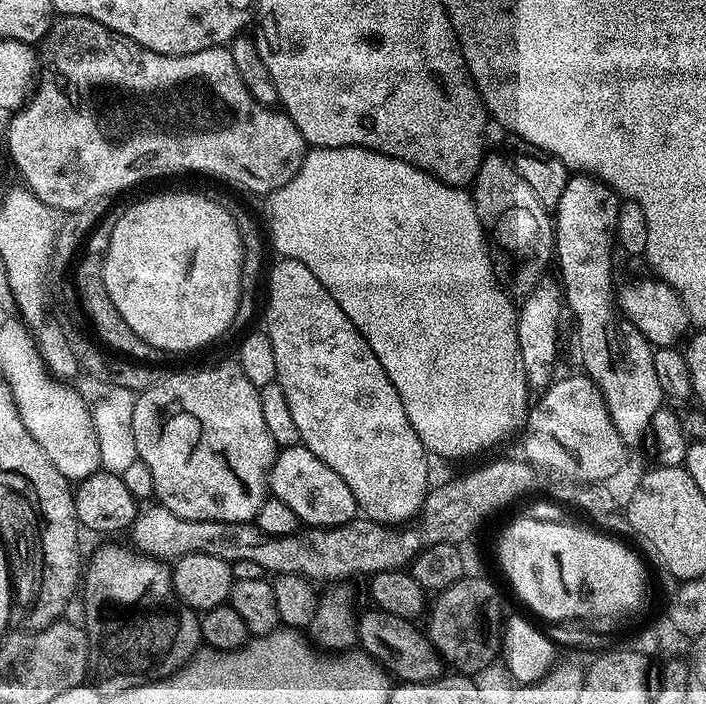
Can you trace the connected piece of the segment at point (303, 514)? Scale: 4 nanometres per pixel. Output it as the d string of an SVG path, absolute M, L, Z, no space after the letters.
M297 446L295 448L280 448L272 462L272 469L268 472L268 486L271 495L281 500L300 519L301 525L314 528L338 528L357 519L358 509L356 499L326 462L318 458L309 448Z

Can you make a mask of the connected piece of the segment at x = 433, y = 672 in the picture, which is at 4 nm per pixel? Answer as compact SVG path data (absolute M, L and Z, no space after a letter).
M371 610L364 612L355 621L356 639L363 655L371 658L385 673L391 674L397 681L405 684L424 684L441 675L442 662L436 655L425 633L415 627L413 621L403 620L389 612Z

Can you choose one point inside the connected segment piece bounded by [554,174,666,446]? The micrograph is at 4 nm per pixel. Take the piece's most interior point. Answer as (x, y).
(617, 358)

